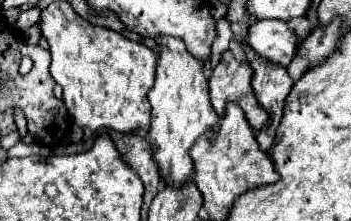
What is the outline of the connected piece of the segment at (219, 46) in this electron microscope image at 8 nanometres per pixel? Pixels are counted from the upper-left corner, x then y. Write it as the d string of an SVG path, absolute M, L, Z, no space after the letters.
M223 18L217 21L217 37L213 41L210 55L212 69L218 64L223 52L229 49L229 44L232 39L233 34L227 19Z

